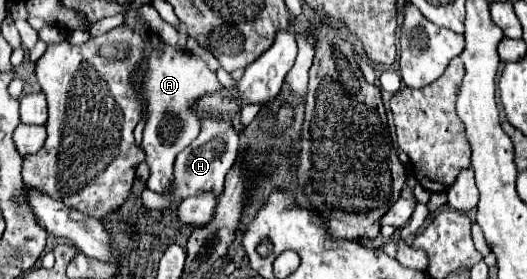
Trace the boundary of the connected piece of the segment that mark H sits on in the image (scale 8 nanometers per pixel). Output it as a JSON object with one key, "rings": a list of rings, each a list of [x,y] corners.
{"rings":[[[204,118],[202,128],[194,144],[190,144],[186,150],[182,150],[176,158],[174,164],[174,178],[170,184],[168,194],[144,190],[142,192],[142,202],[148,210],[166,210],[170,204],[178,204],[188,196],[196,196],[200,192],[212,192],[216,198],[224,190],[224,180],[226,174],[232,170],[238,154],[238,132],[232,128],[230,120],[218,120],[218,118]]]}

